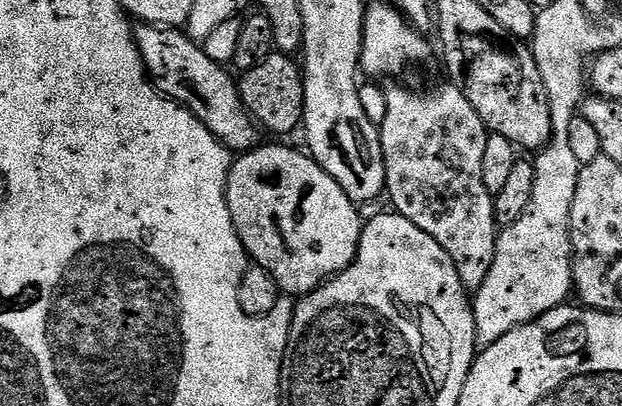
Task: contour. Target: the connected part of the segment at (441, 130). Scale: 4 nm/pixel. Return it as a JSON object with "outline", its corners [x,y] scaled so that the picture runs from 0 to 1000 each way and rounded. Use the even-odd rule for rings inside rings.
{"outline":[[[630,202],[617,217],[621,232],[621,291],[608,308],[614,350],[614,389],[621,399],[622,490],[630,490],[635,530],[653,537],[672,557],[672,567],[685,567],[717,626],[733,648],[736,685],[743,685],[754,722],[764,724],[775,695],[781,695],[781,675],[788,675],[788,655],[794,655],[797,586],[801,559],[820,559],[846,507],[852,507],[852,488],[859,488],[860,401],[849,389],[833,389],[826,399],[826,419],[817,431],[814,461],[801,468],[797,485],[781,468],[781,448],[775,448],[775,389],[781,372],[781,350],[788,333],[785,313],[768,291],[768,271],[749,251],[749,232],[732,217],[725,202],[712,202],[703,217],[688,217],[683,227],[667,227],[662,217],[648,217],[643,202]]]}

